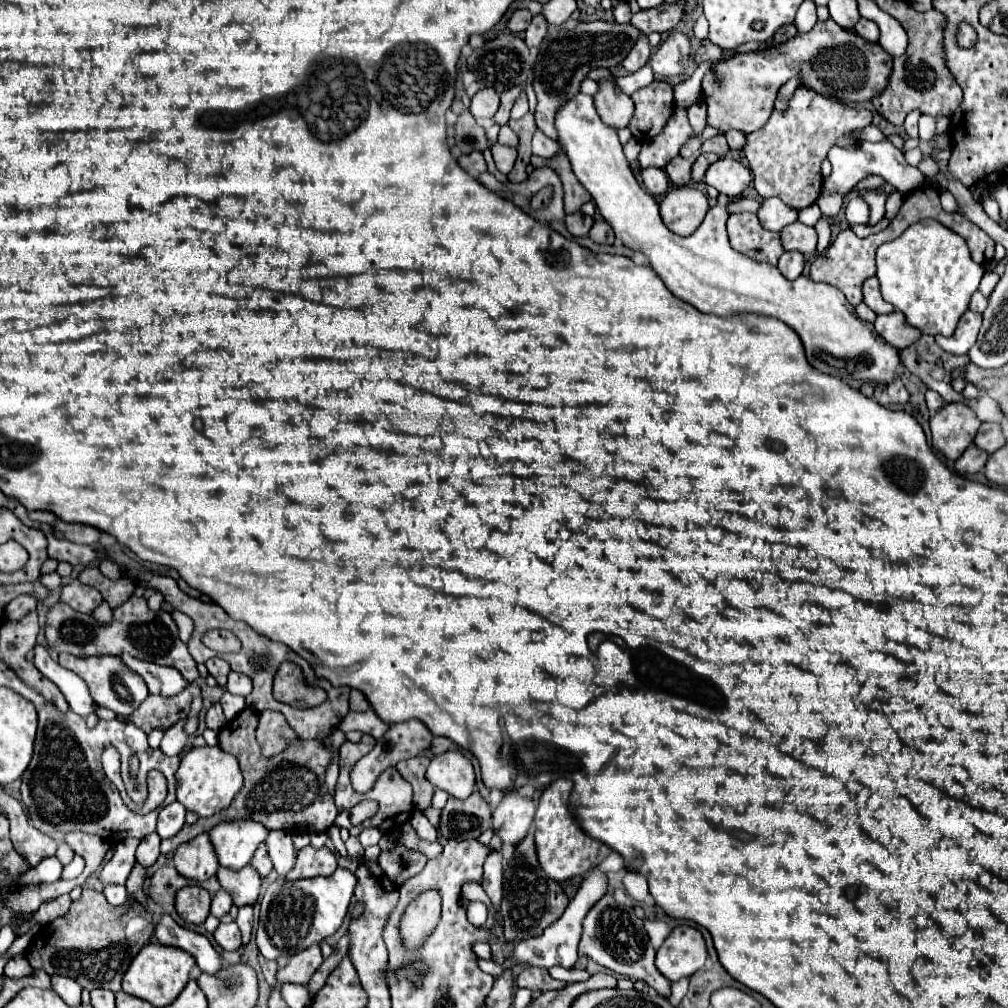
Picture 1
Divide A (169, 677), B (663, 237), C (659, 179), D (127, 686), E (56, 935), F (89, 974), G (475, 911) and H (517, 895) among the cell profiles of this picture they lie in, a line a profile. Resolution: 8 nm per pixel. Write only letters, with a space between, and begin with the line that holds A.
A
B
C
D
E F
G
H

